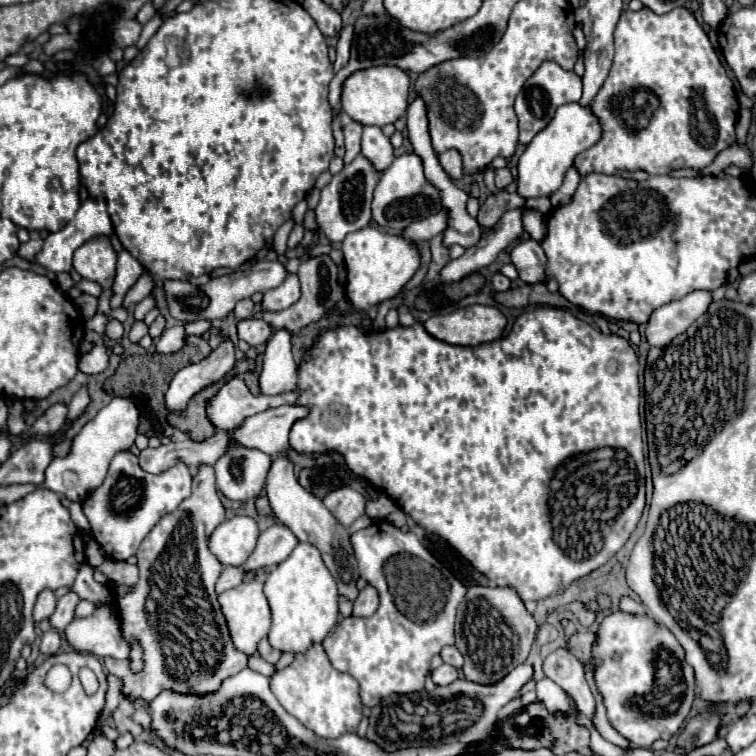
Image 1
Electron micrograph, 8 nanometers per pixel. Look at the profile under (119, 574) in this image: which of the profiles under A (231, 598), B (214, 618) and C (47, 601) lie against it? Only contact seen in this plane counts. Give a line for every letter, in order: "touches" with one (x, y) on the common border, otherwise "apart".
A: apart
B: touches (127, 584)
C: apart

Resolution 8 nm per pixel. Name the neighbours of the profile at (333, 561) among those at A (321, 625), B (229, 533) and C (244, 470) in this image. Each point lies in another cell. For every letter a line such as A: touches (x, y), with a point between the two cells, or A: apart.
A: touches (323, 563)
B: apart
C: touches (266, 476)

